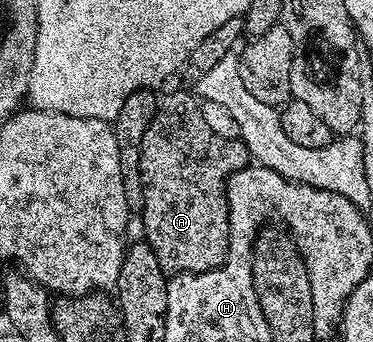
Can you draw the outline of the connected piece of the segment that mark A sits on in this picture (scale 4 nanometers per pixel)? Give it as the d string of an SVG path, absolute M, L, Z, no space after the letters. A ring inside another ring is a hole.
M175 90L159 98L157 112L139 145L139 171L143 185L142 237L153 248L153 256L157 256L164 274L200 274L222 266L229 252L227 178L248 164L247 145L239 138L222 138L211 131L201 117L194 93Z

